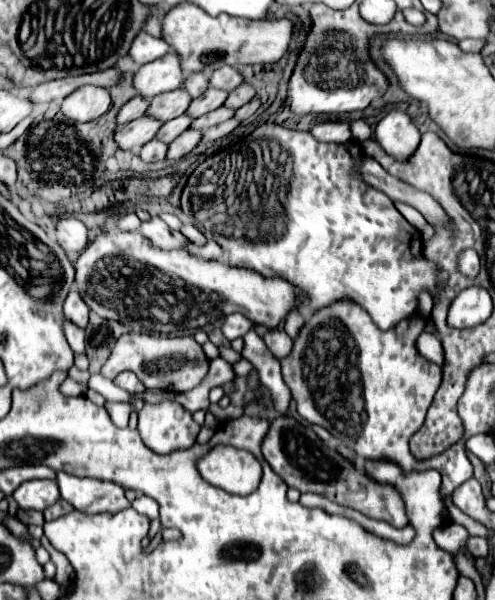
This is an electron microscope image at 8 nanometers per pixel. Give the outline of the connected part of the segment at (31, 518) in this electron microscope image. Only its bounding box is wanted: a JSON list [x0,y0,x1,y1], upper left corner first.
[16,508,44,526]

